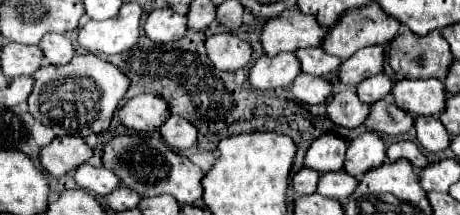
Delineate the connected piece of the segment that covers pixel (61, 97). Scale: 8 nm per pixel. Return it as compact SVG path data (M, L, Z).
M79 54L67 66L43 66L35 72L35 86L27 100L29 112L45 126L57 124L57 136L79 134L79 104L83 104L83 136L105 132L113 112L129 90L129 78L111 62L95 54Z

